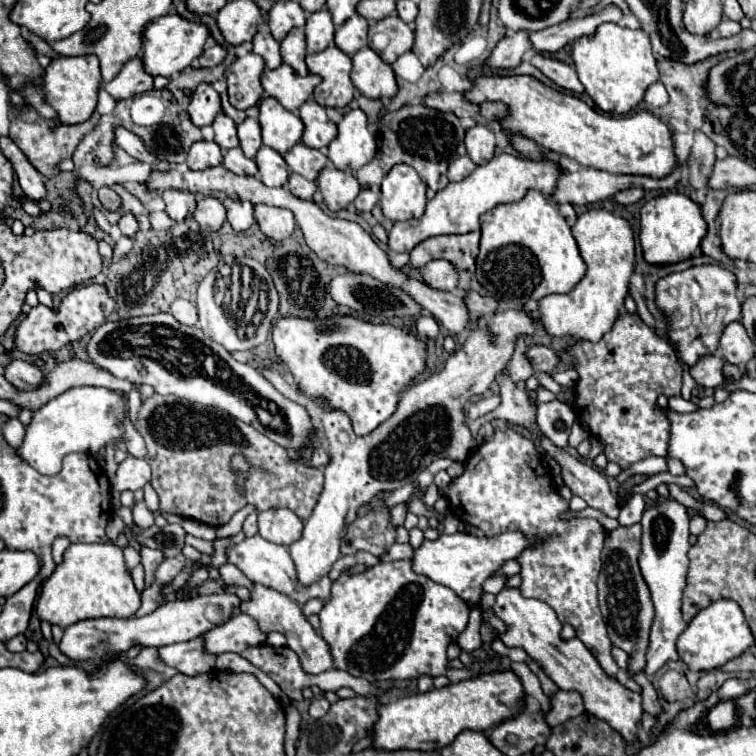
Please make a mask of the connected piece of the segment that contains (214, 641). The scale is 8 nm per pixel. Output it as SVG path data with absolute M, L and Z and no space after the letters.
M238 613L224 625L210 629L202 635L208 653L220 655L226 651L242 653L250 645L264 645L268 635L258 627L258 621L248 613Z

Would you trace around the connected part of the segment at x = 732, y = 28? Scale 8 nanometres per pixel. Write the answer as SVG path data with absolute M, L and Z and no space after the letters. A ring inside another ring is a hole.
M724 17L722 19L722 23L710 33L714 39L718 39L718 37L732 37L732 35L736 35L736 33L740 33L740 23L736 23L736 21L732 21L732 19L728 19L728 17Z

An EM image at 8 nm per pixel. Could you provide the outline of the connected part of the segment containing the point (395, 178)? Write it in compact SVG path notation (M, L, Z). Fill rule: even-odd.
M394 165L382 181L380 207L392 221L420 219L426 207L426 183L410 165Z

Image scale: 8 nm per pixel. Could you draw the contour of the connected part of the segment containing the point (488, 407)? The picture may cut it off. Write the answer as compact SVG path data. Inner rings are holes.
M492 395L488 399L480 399L480 401L470 405L470 409L468 409L470 411L470 419L478 419L478 417L494 411L498 405L500 405L500 397L498 395Z

